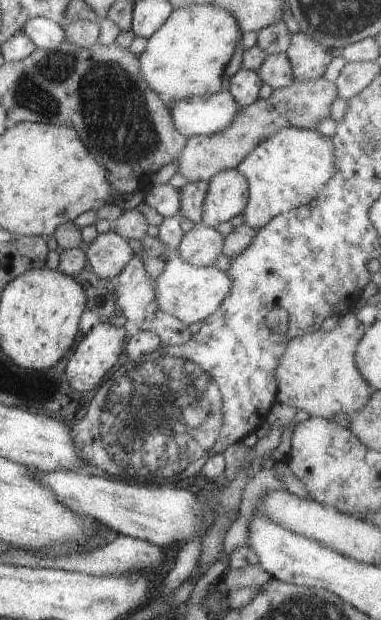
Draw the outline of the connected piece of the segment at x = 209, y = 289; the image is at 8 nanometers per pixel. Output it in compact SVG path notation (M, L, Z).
M176 257L169 259L157 278L157 306L184 324L201 323L215 314L231 292L231 276L214 265L195 266Z

